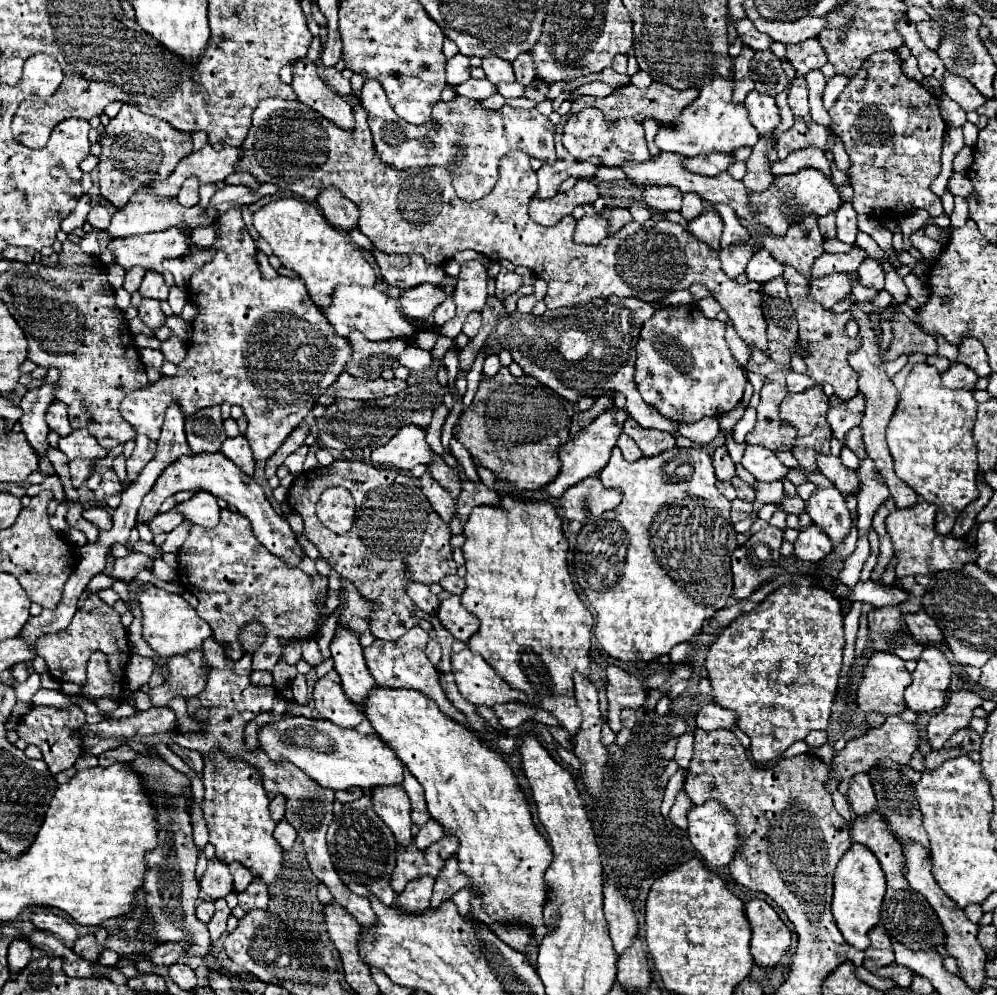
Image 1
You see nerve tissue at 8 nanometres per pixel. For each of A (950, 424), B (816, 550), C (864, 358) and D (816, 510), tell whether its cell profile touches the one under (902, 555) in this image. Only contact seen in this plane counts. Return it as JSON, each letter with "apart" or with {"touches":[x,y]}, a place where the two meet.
{"A":{"touches":[933,517]},"B":"apart","C":{"touches":[908,506]},"D":"apart"}

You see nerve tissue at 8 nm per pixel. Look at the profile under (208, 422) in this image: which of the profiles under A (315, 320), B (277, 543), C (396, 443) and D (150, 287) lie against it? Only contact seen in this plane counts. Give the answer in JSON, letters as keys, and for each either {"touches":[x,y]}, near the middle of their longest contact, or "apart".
{"A":{"touches":[202,408]},"B":{"touches":[205,451]},"C":"apart","D":"apart"}

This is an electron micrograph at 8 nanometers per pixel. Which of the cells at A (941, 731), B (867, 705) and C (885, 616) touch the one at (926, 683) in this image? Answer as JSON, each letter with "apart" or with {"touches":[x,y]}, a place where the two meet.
{"A":{"touches":[940,708]},"B":{"touches":[904,690]},"C":{"touches":[921,653]}}

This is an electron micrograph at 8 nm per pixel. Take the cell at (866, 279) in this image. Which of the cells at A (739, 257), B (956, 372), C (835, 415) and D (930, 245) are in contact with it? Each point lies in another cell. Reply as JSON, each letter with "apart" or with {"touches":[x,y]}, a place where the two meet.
{"A":"apart","B":"apart","C":"apart","D":"apart"}

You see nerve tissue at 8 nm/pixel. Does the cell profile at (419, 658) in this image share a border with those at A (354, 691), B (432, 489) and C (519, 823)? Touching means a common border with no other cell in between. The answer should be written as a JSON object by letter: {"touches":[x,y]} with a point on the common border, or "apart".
{"A":{"touches":[368,668]},"B":"apart","C":{"touches":[430,699]}}

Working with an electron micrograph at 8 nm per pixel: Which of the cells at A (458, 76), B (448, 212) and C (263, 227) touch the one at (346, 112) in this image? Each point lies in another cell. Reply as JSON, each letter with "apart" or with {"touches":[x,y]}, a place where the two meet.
{"A":"apart","B":{"touches":[328,119]},"C":"apart"}

